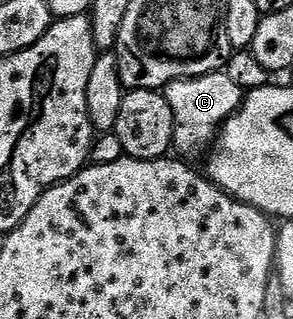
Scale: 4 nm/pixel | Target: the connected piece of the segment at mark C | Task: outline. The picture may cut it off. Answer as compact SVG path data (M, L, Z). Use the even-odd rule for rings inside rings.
M224 70L176 80L165 85L163 91L173 115L173 148L181 151L178 153L185 158L203 151L205 147L208 149L214 143L215 133L240 108L243 99L242 88L235 86Z

